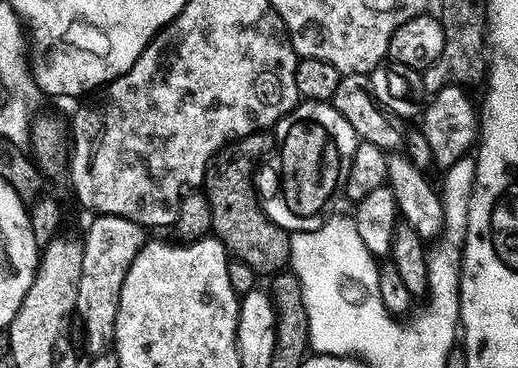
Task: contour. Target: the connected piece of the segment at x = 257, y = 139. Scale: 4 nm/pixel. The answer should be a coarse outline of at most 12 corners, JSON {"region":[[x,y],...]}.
{"region":[[268,131],[226,143],[205,172],[212,235],[259,274],[289,264],[290,233],[257,198]]}

